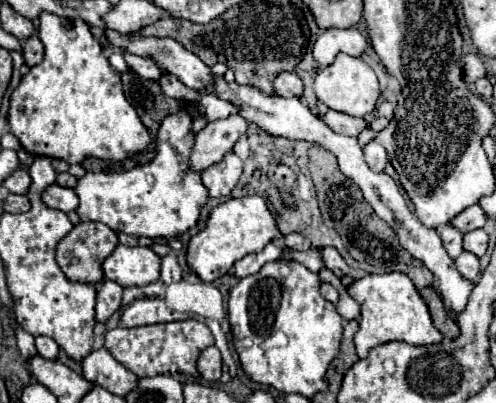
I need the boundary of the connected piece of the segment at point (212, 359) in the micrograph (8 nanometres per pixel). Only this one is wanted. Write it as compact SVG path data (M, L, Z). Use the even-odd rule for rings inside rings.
M216 346L206 348L198 360L198 372L208 382L218 382L222 376L222 358Z

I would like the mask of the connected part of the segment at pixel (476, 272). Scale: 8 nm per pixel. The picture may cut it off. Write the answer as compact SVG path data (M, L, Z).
M462 252L458 258L456 258L456 268L458 268L458 272L464 276L464 278L468 278L468 280L472 280L472 282L476 282L476 280L480 280L480 260L478 260L478 256L472 256L472 252Z

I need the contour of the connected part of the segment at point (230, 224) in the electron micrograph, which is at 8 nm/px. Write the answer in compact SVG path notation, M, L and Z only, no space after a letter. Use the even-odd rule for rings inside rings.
M244 196L230 198L228 202L218 204L208 218L208 224L202 232L198 232L188 244L188 266L196 272L204 282L214 282L216 278L230 272L236 260L246 254L260 252L268 242L280 238L280 230L276 226L274 214L268 210L266 200L262 196Z

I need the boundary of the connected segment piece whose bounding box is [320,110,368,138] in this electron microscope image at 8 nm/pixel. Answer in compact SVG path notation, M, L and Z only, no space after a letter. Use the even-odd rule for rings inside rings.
M330 110L328 114L320 116L334 132L338 134L344 134L344 136L352 136L356 138L362 130L368 128L368 122L364 118L354 118L354 116L348 116L348 114L342 114L342 112L336 112L336 110Z

